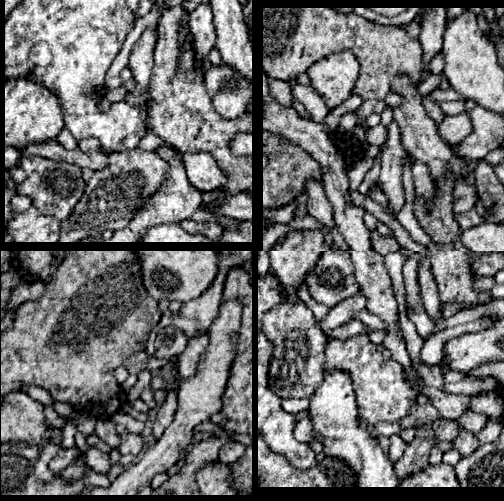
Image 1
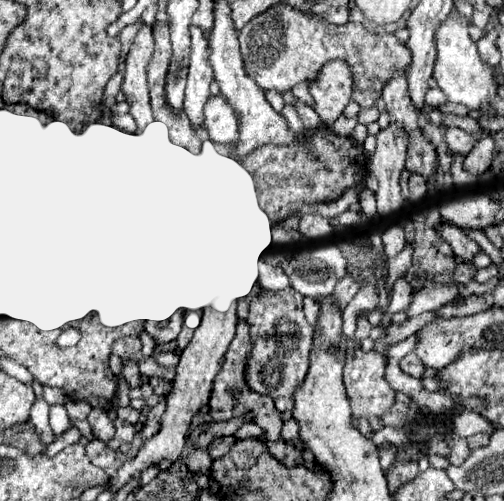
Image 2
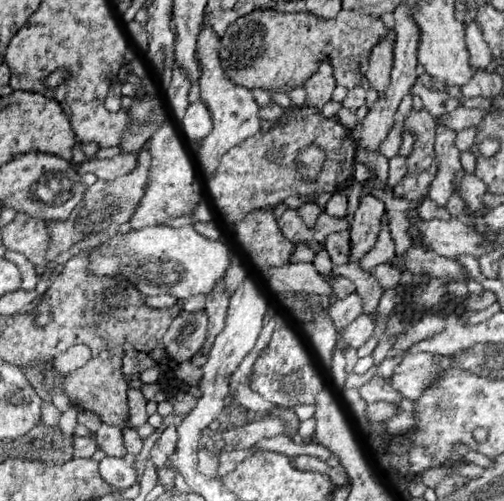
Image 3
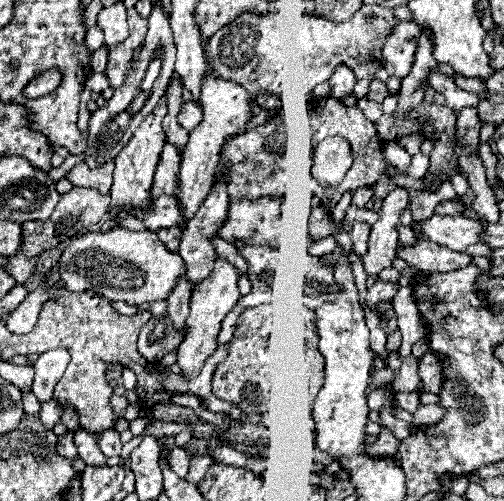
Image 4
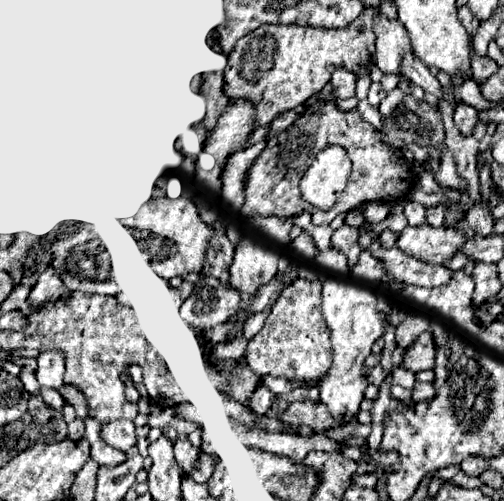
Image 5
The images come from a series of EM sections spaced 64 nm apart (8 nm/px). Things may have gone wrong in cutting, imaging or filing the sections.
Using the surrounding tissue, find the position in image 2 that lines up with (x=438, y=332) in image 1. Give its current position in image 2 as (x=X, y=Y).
(x=425, y=323)

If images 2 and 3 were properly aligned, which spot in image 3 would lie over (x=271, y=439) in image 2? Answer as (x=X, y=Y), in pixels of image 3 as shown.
(x=292, y=446)

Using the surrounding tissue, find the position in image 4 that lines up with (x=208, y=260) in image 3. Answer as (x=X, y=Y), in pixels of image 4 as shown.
(x=170, y=268)

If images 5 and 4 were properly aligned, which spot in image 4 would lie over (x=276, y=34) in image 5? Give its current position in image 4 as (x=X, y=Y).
(x=253, y=29)

